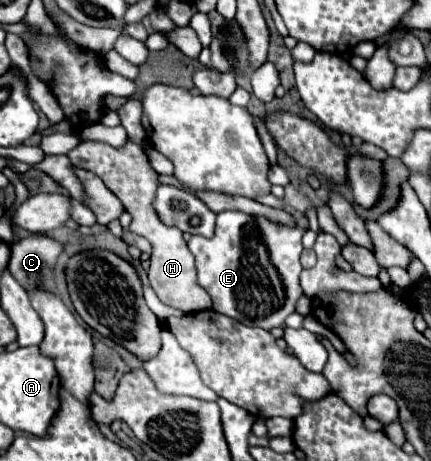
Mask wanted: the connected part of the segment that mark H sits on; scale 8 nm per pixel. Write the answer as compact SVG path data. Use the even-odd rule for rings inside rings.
M82 141L76 149L68 153L68 159L74 167L82 167L86 171L96 173L104 181L104 185L122 201L124 209L132 215L132 223L128 231L142 235L150 241L152 257L150 257L148 279L158 299L164 305L170 305L184 313L198 313L210 309L210 297L206 295L206 291L202 291L202 287L198 287L198 283L194 283L196 279L194 257L190 255L186 241L182 239L182 231L178 231L176 227L162 225L158 215L154 215L152 201L154 201L154 191L158 189L158 173L150 167L142 147L130 141L120 149L114 149L106 143Z

